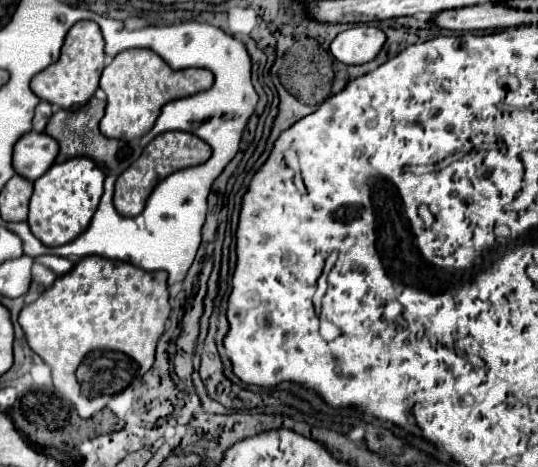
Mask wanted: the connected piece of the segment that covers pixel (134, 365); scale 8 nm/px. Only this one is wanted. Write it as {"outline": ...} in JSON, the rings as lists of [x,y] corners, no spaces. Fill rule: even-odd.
{"outline":[[[92,255],[80,259],[72,271],[58,277],[38,301],[20,311],[18,321],[26,333],[30,349],[52,367],[54,387],[76,407],[80,417],[92,417],[104,409],[112,397],[128,387],[136,389],[142,385],[142,377],[154,363],[156,343],[164,333],[170,315],[166,279],[168,275],[162,271],[142,271],[124,261],[110,261]]]}

